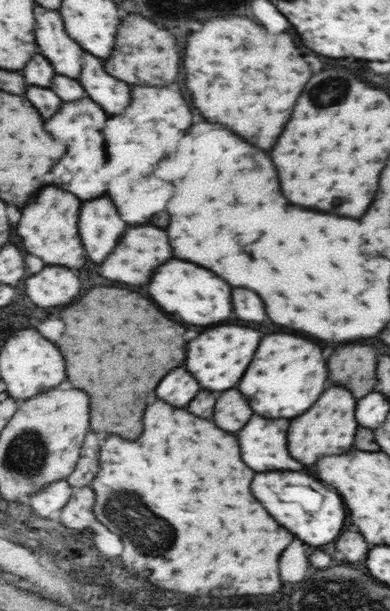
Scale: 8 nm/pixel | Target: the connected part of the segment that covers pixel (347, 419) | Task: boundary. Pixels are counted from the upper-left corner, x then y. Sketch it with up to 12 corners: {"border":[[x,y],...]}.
{"border":[[331,387],[291,421],[291,457],[311,467],[349,451],[349,391]]}

